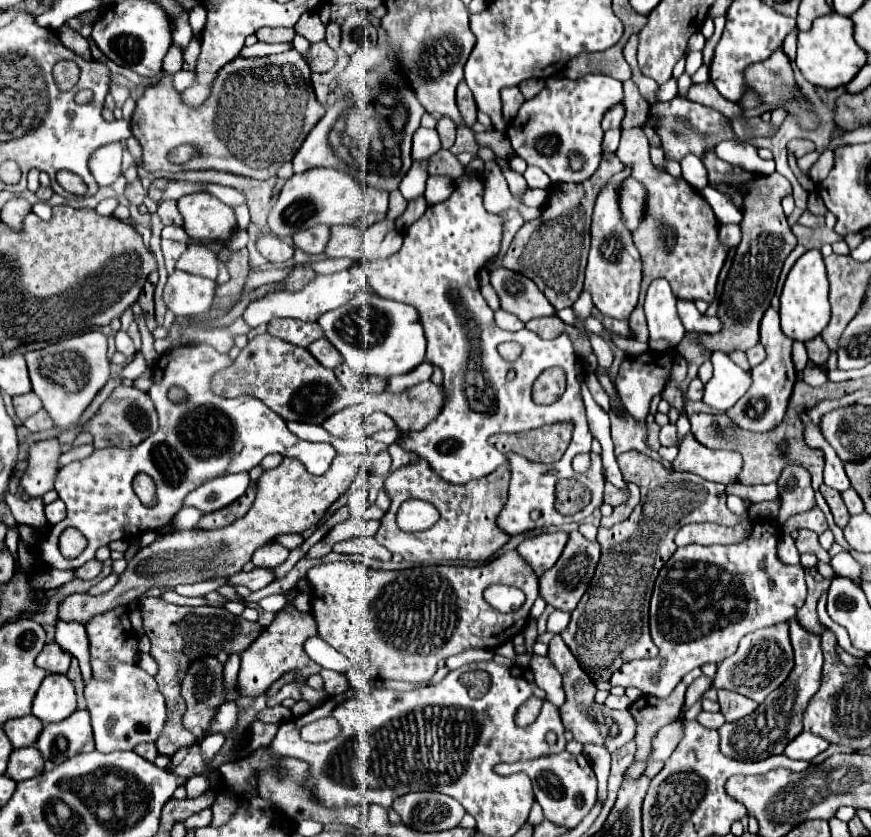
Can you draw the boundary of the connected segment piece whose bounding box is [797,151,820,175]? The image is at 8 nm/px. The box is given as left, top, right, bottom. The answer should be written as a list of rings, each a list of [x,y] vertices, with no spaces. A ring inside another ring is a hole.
[[[813,151],[799,159],[797,159],[797,166],[802,173],[808,175],[810,167],[818,160],[820,153]]]

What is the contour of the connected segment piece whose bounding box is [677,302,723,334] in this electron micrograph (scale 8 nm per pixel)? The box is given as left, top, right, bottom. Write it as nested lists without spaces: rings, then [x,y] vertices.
[[[677,302],[677,310],[687,332],[703,330],[709,334],[717,334],[723,328],[723,322],[719,322],[719,318],[709,318],[701,314],[693,302]]]

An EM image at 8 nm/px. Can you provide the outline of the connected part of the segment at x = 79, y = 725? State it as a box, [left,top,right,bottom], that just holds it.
[35,710,95,764]

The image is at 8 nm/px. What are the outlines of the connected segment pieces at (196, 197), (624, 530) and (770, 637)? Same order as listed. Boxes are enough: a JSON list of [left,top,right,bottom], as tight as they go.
[[179,192,237,242],[561,450,743,682],[713,624,793,704]]

